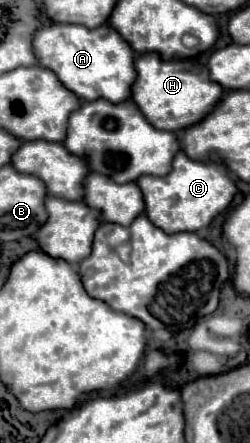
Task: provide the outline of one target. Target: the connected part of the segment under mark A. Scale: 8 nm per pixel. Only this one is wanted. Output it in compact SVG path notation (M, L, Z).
M51 24L37 30L33 40L35 54L43 68L53 70L59 80L83 100L105 98L109 102L125 102L131 98L131 86L137 78L135 54L127 40L111 26L89 30L81 24Z

